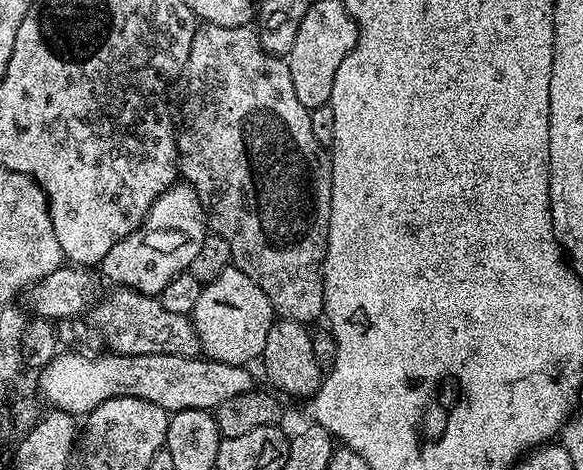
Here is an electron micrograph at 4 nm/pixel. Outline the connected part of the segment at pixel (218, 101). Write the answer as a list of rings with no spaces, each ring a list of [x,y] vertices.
[[[200,24],[193,35],[193,47],[189,47],[189,59],[185,70],[185,78],[187,77],[187,86],[183,89],[183,118],[177,121],[177,148],[179,150],[179,171],[182,180],[190,185],[191,190],[197,195],[197,199],[201,203],[203,212],[207,214],[207,228],[210,232],[216,233],[221,239],[225,239],[225,243],[229,243],[229,251],[231,252],[231,264],[236,269],[245,271],[245,275],[249,275],[249,279],[253,279],[253,283],[257,283],[257,287],[261,287],[261,291],[265,291],[265,295],[269,295],[269,303],[274,307],[276,314],[284,321],[302,321],[304,323],[312,323],[324,316],[323,312],[323,260],[327,254],[327,236],[329,235],[329,215],[331,214],[331,158],[328,150],[317,139],[317,135],[313,135],[313,123],[311,122],[311,110],[306,109],[304,105],[297,100],[297,95],[293,91],[293,79],[289,75],[289,67],[286,60],[281,57],[274,57],[272,53],[266,53],[259,42],[258,32],[251,27],[217,27],[216,25]]]

